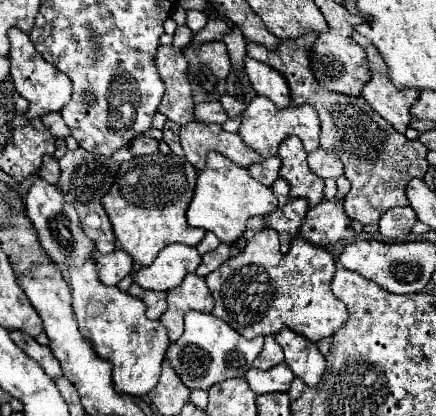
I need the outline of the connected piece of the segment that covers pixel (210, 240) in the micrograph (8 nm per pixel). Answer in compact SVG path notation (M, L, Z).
M206 232L204 240L196 246L196 250L198 250L200 254L206 254L206 252L210 252L210 250L216 250L216 248L218 248L218 244L220 244L220 240L218 240L212 232Z

